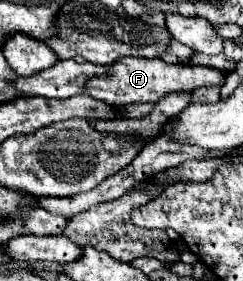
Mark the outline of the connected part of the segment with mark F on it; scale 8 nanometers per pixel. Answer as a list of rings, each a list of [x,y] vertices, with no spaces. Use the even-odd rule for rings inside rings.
[[[126,59],[118,61],[118,65],[110,65],[110,77],[98,77],[98,81],[90,81],[86,85],[86,93],[98,97],[100,101],[110,101],[110,105],[132,105],[132,103],[158,103],[168,93],[192,93],[200,87],[222,87],[226,81],[226,71],[206,67],[206,65],[170,65],[162,59]]]

